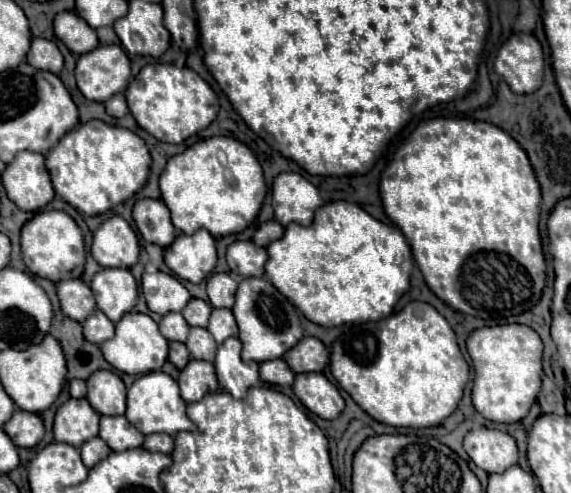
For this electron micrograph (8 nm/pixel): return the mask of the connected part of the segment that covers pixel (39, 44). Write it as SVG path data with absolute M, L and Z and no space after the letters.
M35 37L31 41L31 49L27 53L27 63L33 65L35 69L41 71L51 71L55 75L59 75L59 71L63 69L63 57L61 51L57 49L57 45L53 41Z

